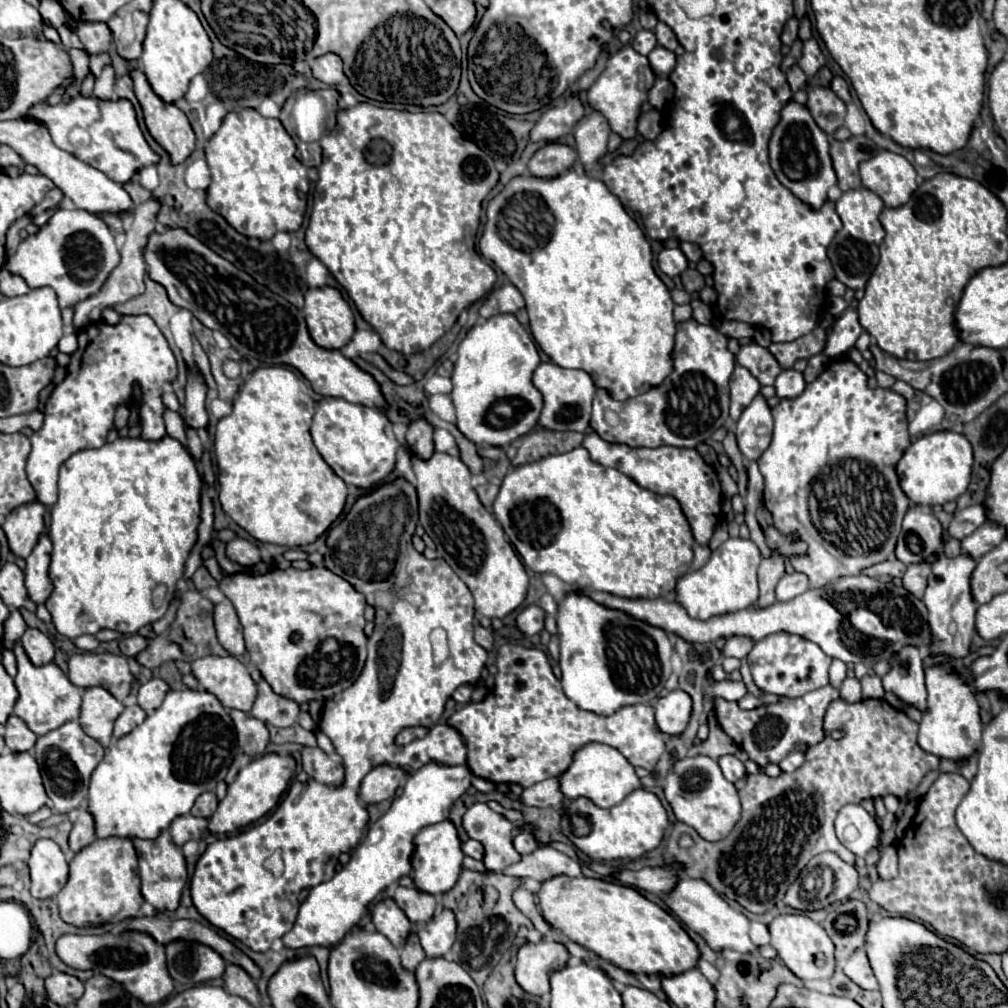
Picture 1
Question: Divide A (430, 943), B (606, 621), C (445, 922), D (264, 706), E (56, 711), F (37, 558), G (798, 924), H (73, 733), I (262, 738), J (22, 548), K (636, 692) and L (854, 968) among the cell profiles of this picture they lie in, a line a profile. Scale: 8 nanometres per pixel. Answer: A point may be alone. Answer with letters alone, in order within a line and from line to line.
A C
B K
D
E
F
G
H
I
J
L

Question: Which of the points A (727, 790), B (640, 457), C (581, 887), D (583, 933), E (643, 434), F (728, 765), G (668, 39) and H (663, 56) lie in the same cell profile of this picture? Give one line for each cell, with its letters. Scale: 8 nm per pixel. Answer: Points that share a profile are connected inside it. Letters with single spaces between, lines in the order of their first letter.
A
B
C D
E
F
G
H

